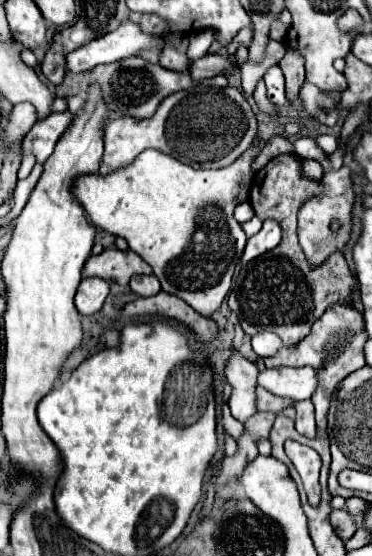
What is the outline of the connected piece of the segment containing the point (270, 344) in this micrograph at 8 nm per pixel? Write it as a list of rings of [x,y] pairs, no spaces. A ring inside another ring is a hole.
[[[257,333],[251,343],[253,343],[253,351],[259,357],[273,357],[281,349],[287,349],[287,345],[275,333]]]

